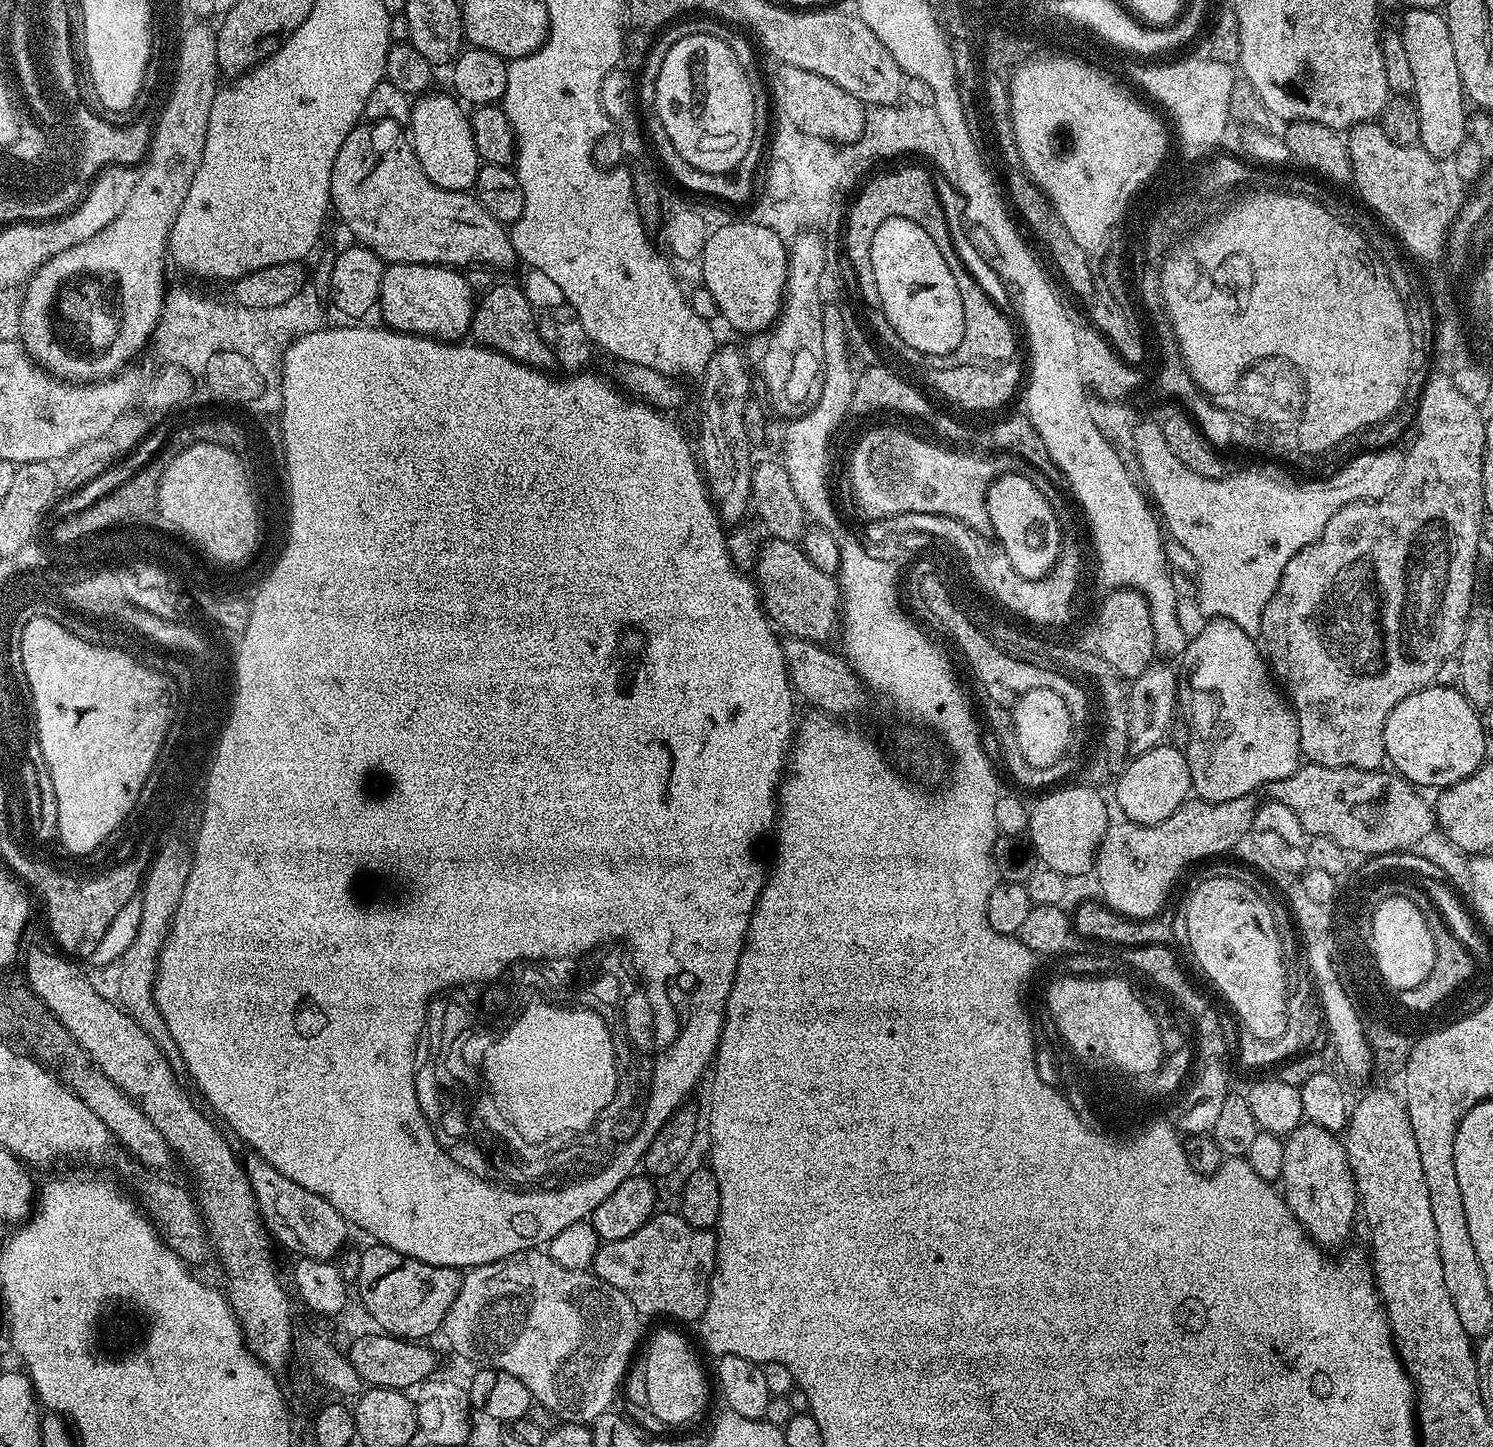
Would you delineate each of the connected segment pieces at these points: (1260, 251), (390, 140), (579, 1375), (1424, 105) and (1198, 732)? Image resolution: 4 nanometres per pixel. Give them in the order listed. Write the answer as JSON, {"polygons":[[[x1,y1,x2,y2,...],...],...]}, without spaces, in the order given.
{"polygons":[[[1265,190,1260,197,1255,197,1252,202,1246,202,1244,207,1229,213,1218,230,1210,230,1209,234,1198,238,1186,255,1168,264,1167,272,1164,273,1164,291,1167,293,1168,307,1171,308,1176,330,1180,334,1182,356,1186,358,1188,373,1201,390,1228,388,1228,384,1236,380,1236,372,1240,372,1240,368,1244,368,1252,356,1264,356,1264,352,1280,352,1280,356,1292,356,1292,360,1304,368,1304,376,1308,376,1308,388,1312,388,1312,400,1308,403,1308,416,1304,418,1300,436,1304,439,1304,448,1320,448,1325,453,1332,451,1335,444,1352,436,1355,431,1365,428,1367,422,1390,412,1393,404,1400,399,1408,361,1408,332,1404,311,1396,294,1391,292,1391,285,1381,271,1380,264,1376,263,1368,248,1364,248,1359,236,1353,236,1347,222,1327,212,1318,201,1298,195,1283,190]],[[368,120,356,125,338,158,334,158,330,178,331,207,340,220,356,235,357,245,369,248,385,265,390,264,438,264,445,268,467,270,473,264,482,264,493,270,508,268,517,263,518,257,509,229,498,223,480,205,475,195,468,192,451,192,426,178,426,170,418,162,411,139,398,120]],[[531,1248,518,1254,510,1254,498,1262,467,1269,460,1281,458,1298,454,1298,454,1306,450,1306,444,1319,442,1336,448,1339,449,1346,462,1359,473,1360,473,1365,481,1368,497,1368,500,1372,514,1374,514,1378,518,1378,518,1382,522,1382,522,1386,526,1386,526,1390,530,1390,533,1401,549,1407,561,1421,570,1424,591,1425,592,1421,613,1407,612,1399,615,1398,616,1391,619,1390,620,1383,624,1380,624,1371,627,1370,628,1363,632,1360,632,1351,635,1350,636,1339,640,1336,640,1323,642,1323,641,1317,630,1302,630,1298,626,1298,626,1294,622,1294,622,1290,614,1290,614,1286,599,1280,596,1273,591,1270,568,1270,560,1266,547,1251]],[[1408,8,1404,21,1398,25,1402,46,1406,46,1406,58,1410,58,1410,70,1414,74,1412,96,1418,110,1420,127,1419,147,1426,150,1438,162,1451,161,1458,146,1468,138,1469,109,1464,109,1466,97,1462,86,1462,74,1458,74,1458,61,1454,59,1454,41,1450,38,1450,26,1447,19,1435,8]],[[1212,618,1207,623,1186,644,1188,689,1185,687,1182,692,1182,716,1184,714,1183,719,1189,728,1190,758,1187,765,1192,766,1193,793,1199,800,1217,804,1251,795,1262,785,1265,787,1289,777,1301,767,1302,753,1296,713,1274,683,1261,645,1246,634,1242,626,1234,626,1234,622]]]}

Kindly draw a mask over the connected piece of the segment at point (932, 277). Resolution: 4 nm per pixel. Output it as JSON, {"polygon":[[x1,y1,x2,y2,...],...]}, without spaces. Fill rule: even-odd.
{"polygon":[[897,216,882,222,870,243,868,266,874,274,881,308,906,346,933,358,956,349,963,334,962,294,958,294,954,274,934,246,934,238,922,226]]}

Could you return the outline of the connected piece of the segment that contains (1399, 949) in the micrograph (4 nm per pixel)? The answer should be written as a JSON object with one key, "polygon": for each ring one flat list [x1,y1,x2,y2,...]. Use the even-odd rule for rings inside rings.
{"polygon":[[1403,895,1399,900,1387,900,1386,906,1379,906,1379,910,1380,913,1370,921,1374,934,1374,956,1380,956,1382,978,1387,978,1390,986,1398,991,1410,990,1418,986,1418,982,1426,982,1426,974,1430,974,1434,966,1434,938,1430,938,1430,926,1426,926,1426,918,1422,918,1422,914]]}

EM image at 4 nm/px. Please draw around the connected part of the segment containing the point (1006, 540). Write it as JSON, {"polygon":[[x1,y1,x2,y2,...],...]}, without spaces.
{"polygon":[[1007,472,1005,476,998,477,988,488,986,494,986,510,990,514,992,532,997,544,1003,548,1006,558,1010,558,1010,566,1022,574,1027,580,1040,580,1056,564,1060,557,1062,543,1062,531,1056,521,1056,515,1051,510,1050,502,1039,492,1038,486,1030,478,1022,478,1013,472]]}

